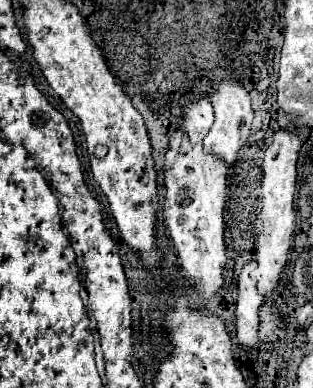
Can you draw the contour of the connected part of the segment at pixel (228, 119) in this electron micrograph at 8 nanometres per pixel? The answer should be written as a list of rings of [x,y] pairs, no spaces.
[[[223,82],[217,90],[217,94],[211,98],[213,110],[215,110],[215,124],[211,126],[209,134],[203,140],[203,146],[207,148],[209,154],[217,156],[219,160],[225,162],[225,166],[233,166],[237,160],[237,152],[241,146],[247,142],[249,132],[251,132],[251,122],[253,122],[253,108],[251,108],[251,98],[243,86],[237,82]]]

